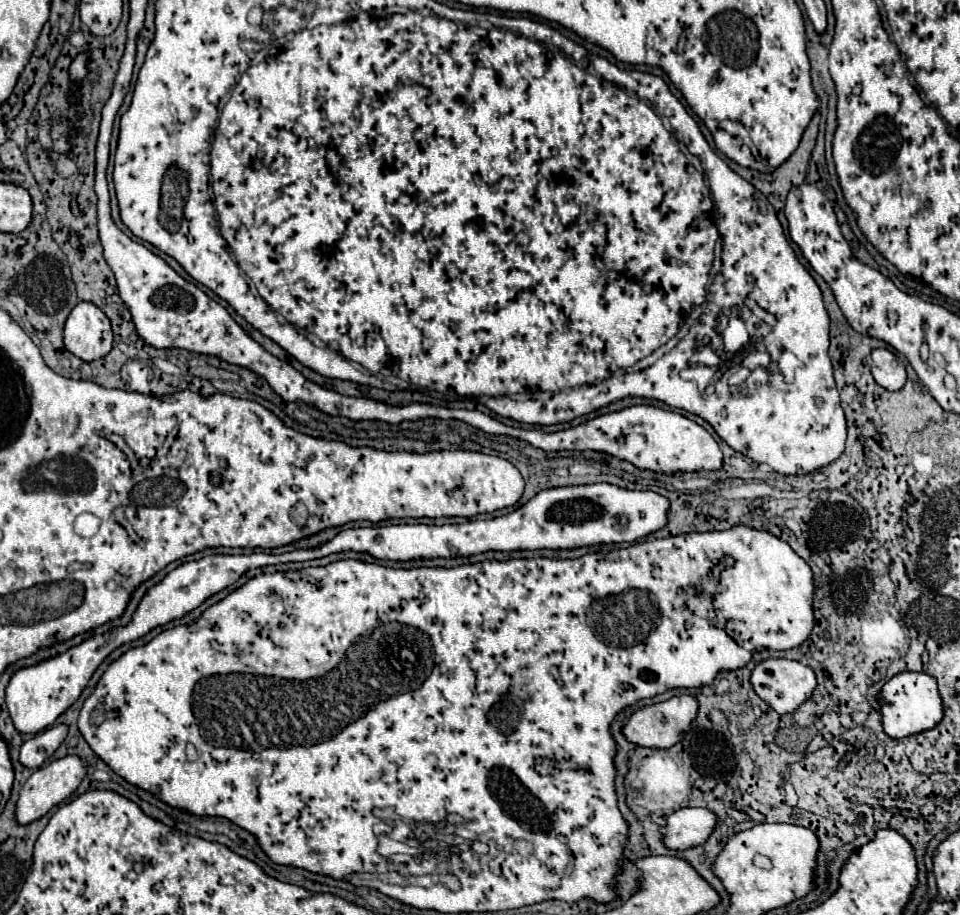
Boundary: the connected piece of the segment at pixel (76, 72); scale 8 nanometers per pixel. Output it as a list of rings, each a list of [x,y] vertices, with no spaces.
[[[82,52],[74,58],[72,65],[70,65],[70,77],[72,79],[84,79],[86,77],[86,59],[88,59],[86,52]]]

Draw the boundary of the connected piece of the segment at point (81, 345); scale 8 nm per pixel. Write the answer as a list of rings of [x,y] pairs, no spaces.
[[[78,303],[64,325],[64,347],[82,361],[96,361],[112,349],[108,317],[94,303]]]

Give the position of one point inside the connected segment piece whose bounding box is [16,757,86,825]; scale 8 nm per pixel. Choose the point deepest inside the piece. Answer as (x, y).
(48, 786)

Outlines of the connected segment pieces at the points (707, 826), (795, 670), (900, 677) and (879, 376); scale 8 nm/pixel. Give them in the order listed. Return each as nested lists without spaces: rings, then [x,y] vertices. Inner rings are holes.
[[[684,807],[666,819],[666,835],[662,843],[666,849],[680,851],[702,845],[716,825],[716,815],[700,807]]]
[[[770,657],[770,659],[760,661],[752,669],[750,683],[752,683],[756,695],[760,699],[764,699],[772,709],[776,709],[778,713],[790,713],[812,695],[812,691],[816,687],[816,675],[810,667],[806,667],[798,661],[792,661],[786,657]]]
[[[904,671],[894,675],[890,681],[882,685],[878,693],[878,703],[880,703],[884,733],[896,739],[932,729],[942,719],[942,699],[938,695],[936,679],[930,677],[928,673]]]
[[[874,349],[870,355],[870,369],[878,385],[888,391],[898,391],[906,383],[906,369],[904,363],[888,349]]]

